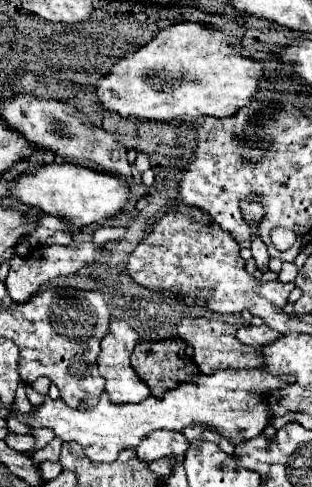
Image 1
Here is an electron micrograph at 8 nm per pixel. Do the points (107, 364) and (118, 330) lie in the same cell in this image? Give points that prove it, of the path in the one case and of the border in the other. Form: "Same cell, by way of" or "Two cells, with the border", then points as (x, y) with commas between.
Same cell, by way of (117, 360)

